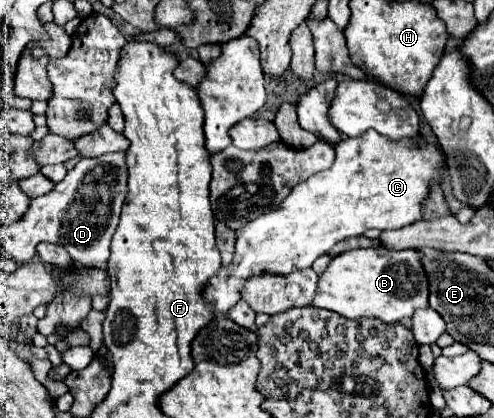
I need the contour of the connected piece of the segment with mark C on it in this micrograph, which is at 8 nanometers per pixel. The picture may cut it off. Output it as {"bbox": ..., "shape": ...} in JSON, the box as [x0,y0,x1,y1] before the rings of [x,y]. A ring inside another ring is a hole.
{"bbox":[202,130,446,316],"shape":[[[370,130],[358,138],[344,138],[336,146],[336,160],[328,170],[322,170],[310,180],[292,188],[290,196],[276,208],[264,216],[258,216],[246,224],[246,228],[238,228],[236,232],[236,252],[234,260],[228,268],[220,268],[216,276],[208,280],[208,286],[202,288],[206,304],[214,306],[214,316],[226,316],[226,312],[242,298],[240,292],[248,278],[258,274],[280,274],[286,276],[294,270],[310,268],[312,262],[326,254],[336,242],[360,236],[368,228],[378,230],[396,230],[406,224],[414,224],[422,218],[420,204],[428,196],[428,184],[438,182],[440,170],[446,164],[446,156],[438,144],[414,144],[410,138],[406,140],[388,140],[386,136]]]}

